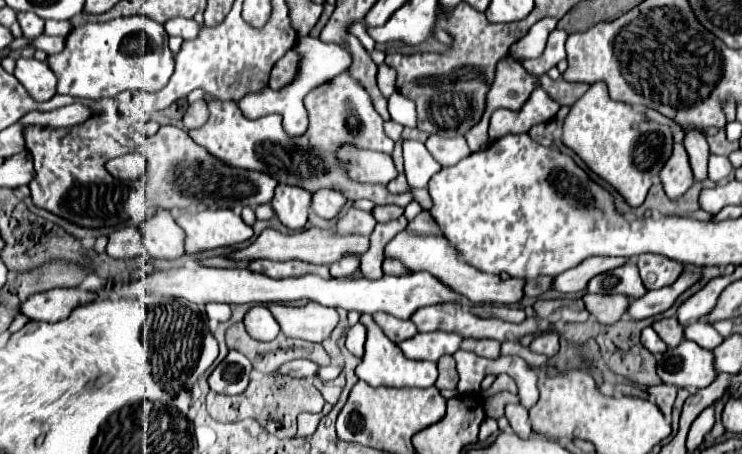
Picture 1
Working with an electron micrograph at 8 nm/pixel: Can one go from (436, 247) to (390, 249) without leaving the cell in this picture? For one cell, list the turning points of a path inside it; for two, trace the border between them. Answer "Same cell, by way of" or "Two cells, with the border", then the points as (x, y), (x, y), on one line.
Same cell, by way of (419, 245)

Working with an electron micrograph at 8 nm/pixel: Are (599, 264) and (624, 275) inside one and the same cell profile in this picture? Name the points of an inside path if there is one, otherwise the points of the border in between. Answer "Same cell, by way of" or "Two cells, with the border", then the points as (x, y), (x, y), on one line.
Two cells, with the border (585, 292), (591, 278), (594, 278), (597, 274), (603, 274), (603, 272), (609, 272), (609, 270), (623, 266), (623, 264), (631, 260)

